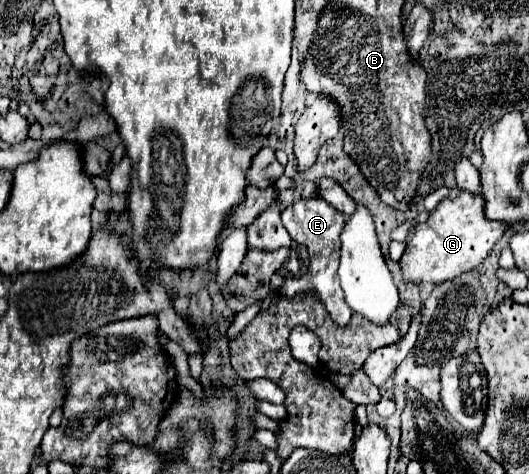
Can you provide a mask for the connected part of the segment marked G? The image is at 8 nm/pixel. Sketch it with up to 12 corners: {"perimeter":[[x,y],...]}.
{"perimeter":[[483,194],[443,198],[399,260],[405,282],[475,270],[507,230]]}

